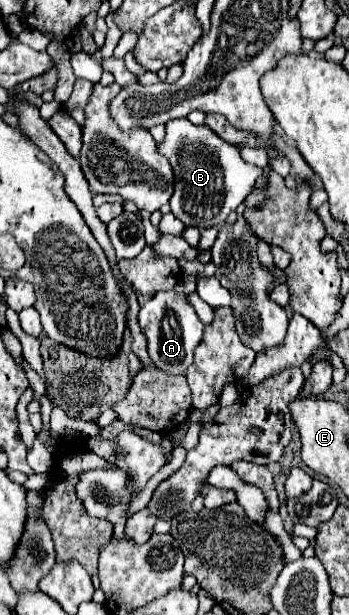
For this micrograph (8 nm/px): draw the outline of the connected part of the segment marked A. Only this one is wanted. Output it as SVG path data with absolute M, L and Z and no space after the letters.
M161 290L155 292L139 310L139 326L143 336L147 338L147 352L153 366L165 374L185 374L187 368L193 364L193 350L203 340L203 324L197 318L193 306L189 304L185 294L177 294L175 290Z

